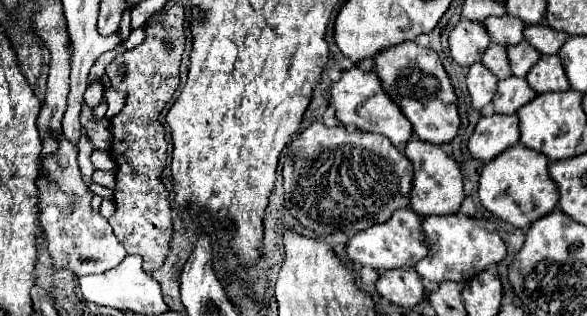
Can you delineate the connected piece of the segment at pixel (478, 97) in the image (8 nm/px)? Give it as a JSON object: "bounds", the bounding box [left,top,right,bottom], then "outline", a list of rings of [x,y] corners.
{"bounds":[466,62,498,110],"outline":[[[482,62],[470,66],[466,82],[468,82],[468,90],[470,90],[472,104],[476,110],[482,110],[496,94],[498,78]]]}

